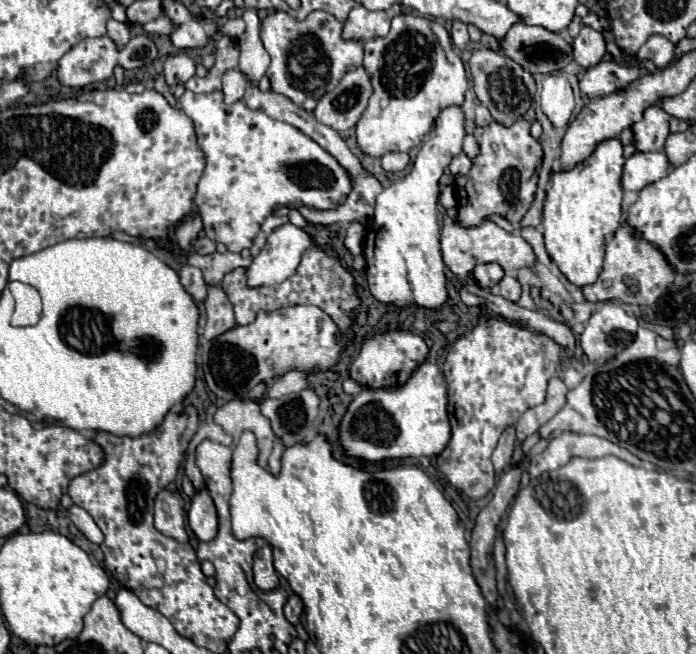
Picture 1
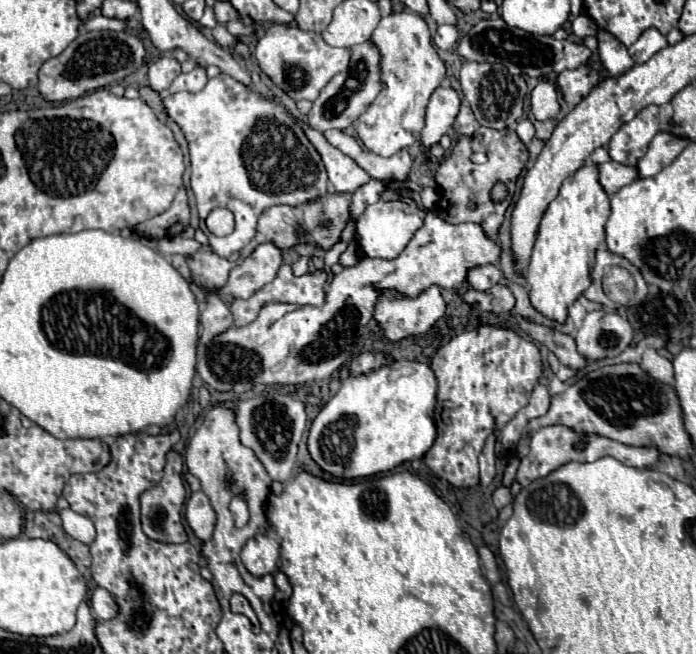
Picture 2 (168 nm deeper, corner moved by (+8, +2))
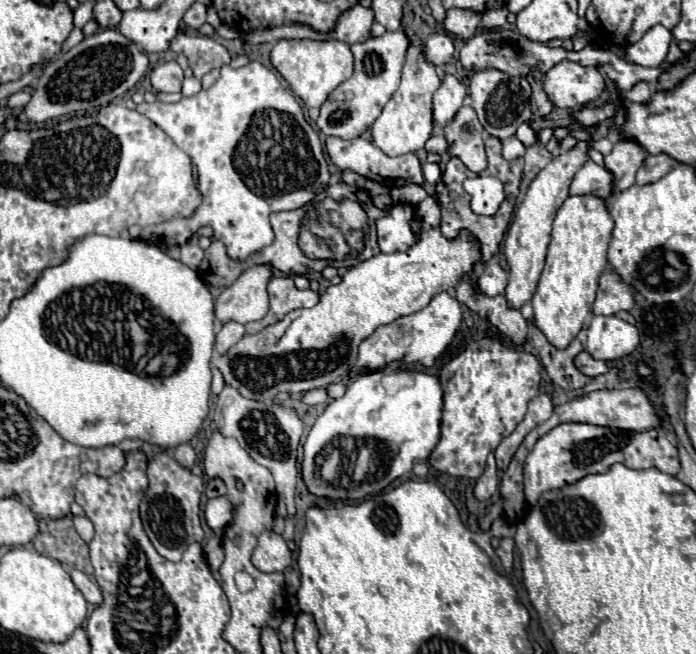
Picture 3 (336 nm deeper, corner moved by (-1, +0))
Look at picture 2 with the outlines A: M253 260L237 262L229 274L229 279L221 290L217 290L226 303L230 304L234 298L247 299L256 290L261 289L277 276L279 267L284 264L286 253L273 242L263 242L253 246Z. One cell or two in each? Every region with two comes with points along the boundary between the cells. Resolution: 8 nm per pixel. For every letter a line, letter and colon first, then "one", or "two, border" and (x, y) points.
A: one

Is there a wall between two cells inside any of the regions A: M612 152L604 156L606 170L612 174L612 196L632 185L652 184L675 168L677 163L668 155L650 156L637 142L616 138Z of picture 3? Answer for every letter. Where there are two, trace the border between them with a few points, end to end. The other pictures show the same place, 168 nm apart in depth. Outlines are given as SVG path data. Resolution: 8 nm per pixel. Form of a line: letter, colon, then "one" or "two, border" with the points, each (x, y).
A: two, border (647, 155), (635, 173), (635, 182)

